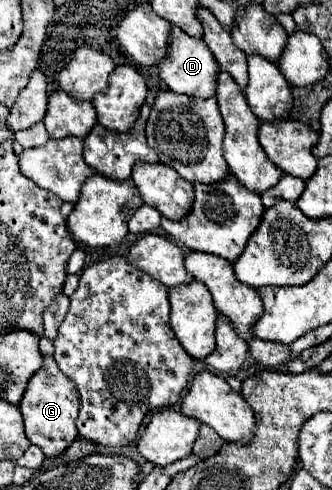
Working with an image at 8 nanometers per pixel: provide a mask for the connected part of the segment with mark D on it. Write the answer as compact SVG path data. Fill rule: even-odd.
M172 26L168 52L164 60L158 64L158 68L160 68L160 78L166 82L166 86L178 94L186 94L194 98L208 98L208 96L214 96L216 92L216 74L220 72L220 68L212 50L204 46L202 38L186 36L184 30L176 26Z

